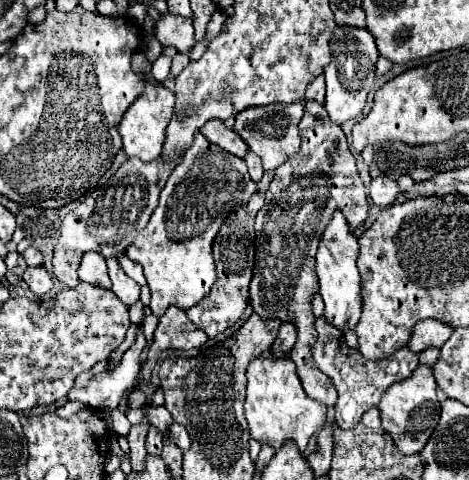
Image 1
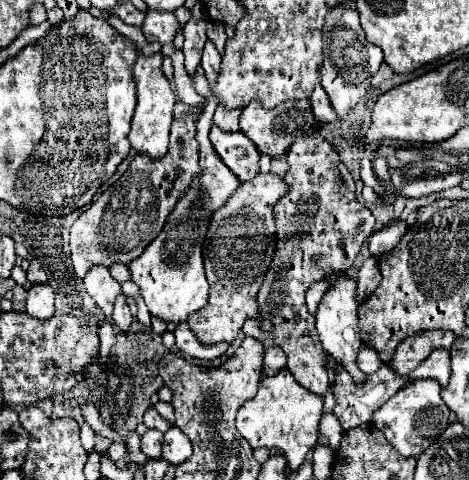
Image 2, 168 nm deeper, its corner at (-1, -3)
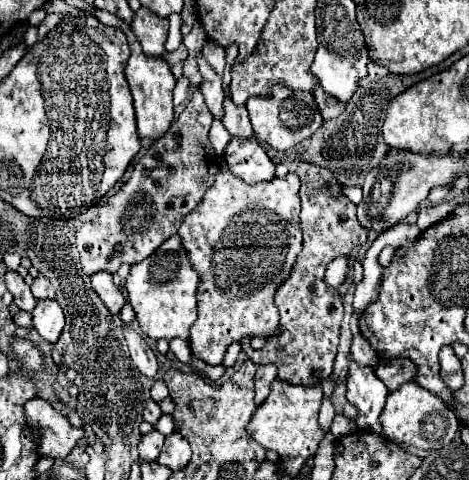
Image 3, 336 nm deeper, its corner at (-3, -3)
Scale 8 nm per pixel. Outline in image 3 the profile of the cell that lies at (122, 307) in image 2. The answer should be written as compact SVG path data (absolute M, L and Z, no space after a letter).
M125 325L123 331L125 331L127 343L129 343L129 353L131 353L133 365L139 369L139 373L143 373L145 377L151 377L153 379L157 375L157 369L159 369L157 359L155 359L155 353L143 341L143 337L139 333L135 333L129 325Z

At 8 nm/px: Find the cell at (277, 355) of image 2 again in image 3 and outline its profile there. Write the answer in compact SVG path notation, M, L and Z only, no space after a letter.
M259 365L255 373L255 403L261 405L269 395L269 385L275 381L275 365Z

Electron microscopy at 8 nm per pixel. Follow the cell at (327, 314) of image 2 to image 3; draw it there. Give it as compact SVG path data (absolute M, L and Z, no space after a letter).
M349 359L349 375L347 375L347 401L355 405L357 419L355 423L379 435L383 441L389 441L383 435L379 415L385 407L387 387L375 377L375 371L369 367L359 367L353 359Z

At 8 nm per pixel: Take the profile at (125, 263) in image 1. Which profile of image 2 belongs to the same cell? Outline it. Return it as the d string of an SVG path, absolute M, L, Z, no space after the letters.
M117 263L117 265L111 265L111 267L109 267L109 271L111 271L113 279L115 279L115 281L119 281L119 283L131 281L131 273L129 273L127 265L121 265L121 263Z

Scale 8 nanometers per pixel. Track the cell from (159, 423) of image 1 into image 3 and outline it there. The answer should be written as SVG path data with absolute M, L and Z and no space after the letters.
M149 399L149 401L145 403L145 409L143 409L143 419L145 419L147 423L155 425L155 423L159 421L159 417L161 417L161 409L159 409L159 405L157 405L153 399Z

